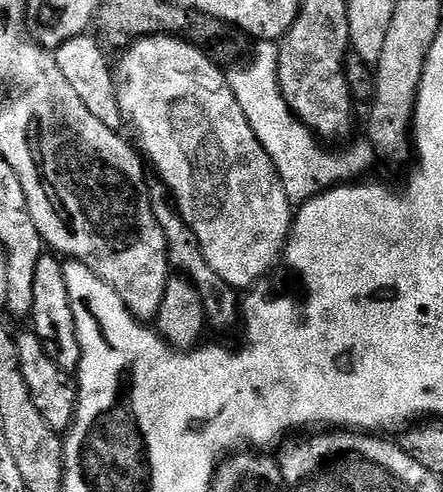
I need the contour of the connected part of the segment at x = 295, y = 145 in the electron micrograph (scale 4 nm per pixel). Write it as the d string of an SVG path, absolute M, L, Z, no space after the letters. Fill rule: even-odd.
M273 44L259 46L261 47L258 48L257 55L255 50L252 57L241 64L246 66L238 65L238 70L229 74L229 84L233 87L253 131L259 136L267 153L273 157L273 163L277 165L277 171L284 180L290 202L310 202L325 190L364 179L368 175L365 173L372 168L373 161L378 161L379 158L372 142L350 141L346 150L328 150L327 147L320 146L325 144L294 114L282 90L281 55L278 47Z

